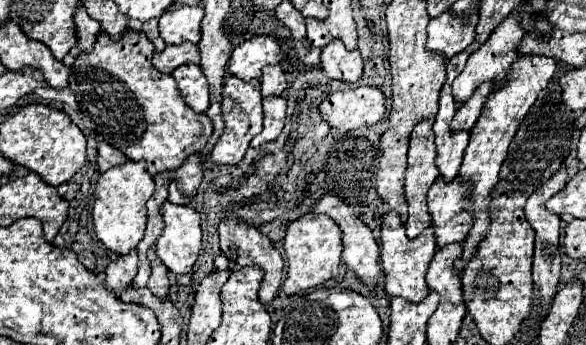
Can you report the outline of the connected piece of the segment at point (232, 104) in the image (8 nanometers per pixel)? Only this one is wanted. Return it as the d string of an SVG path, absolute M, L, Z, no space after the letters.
M228 77L222 91L222 117L224 117L224 133L218 139L216 147L212 149L210 157L214 163L228 163L236 165L242 161L246 149L250 147L252 137L262 131L262 95L260 95L260 81L244 83L238 77Z

